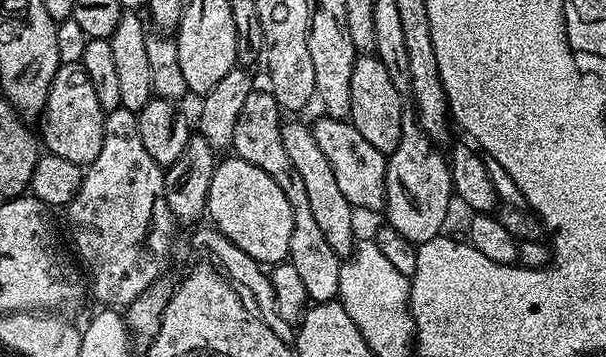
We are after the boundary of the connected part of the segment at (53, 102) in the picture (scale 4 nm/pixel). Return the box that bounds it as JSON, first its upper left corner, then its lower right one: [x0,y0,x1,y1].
[38,62,105,168]

